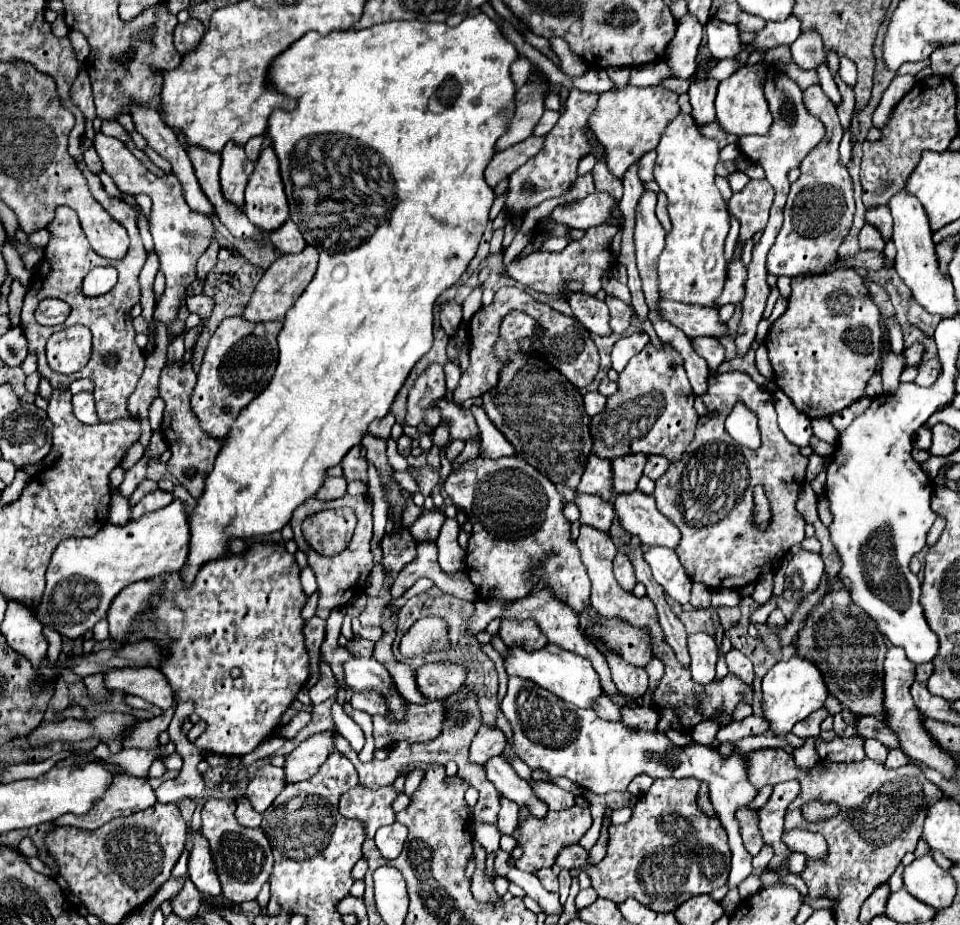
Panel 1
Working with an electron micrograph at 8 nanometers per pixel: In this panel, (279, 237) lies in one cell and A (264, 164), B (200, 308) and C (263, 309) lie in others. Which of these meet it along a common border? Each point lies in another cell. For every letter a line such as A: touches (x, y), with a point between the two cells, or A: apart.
A: touches (280, 227)
B: apart
C: touches (297, 252)

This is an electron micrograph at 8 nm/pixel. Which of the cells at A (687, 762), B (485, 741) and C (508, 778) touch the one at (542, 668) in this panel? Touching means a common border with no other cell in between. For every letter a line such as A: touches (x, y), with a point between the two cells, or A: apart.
A: touches (550, 691)
B: apart
C: apart

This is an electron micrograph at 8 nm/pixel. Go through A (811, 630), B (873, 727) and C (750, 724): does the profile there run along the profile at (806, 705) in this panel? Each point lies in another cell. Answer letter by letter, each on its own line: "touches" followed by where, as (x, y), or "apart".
A: touches (818, 670)
B: apart
C: touches (767, 722)

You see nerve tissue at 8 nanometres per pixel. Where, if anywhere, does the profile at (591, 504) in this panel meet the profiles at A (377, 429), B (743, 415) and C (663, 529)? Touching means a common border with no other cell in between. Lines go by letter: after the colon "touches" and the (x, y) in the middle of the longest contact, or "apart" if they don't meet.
A: apart
B: apart
C: touches (614, 510)

